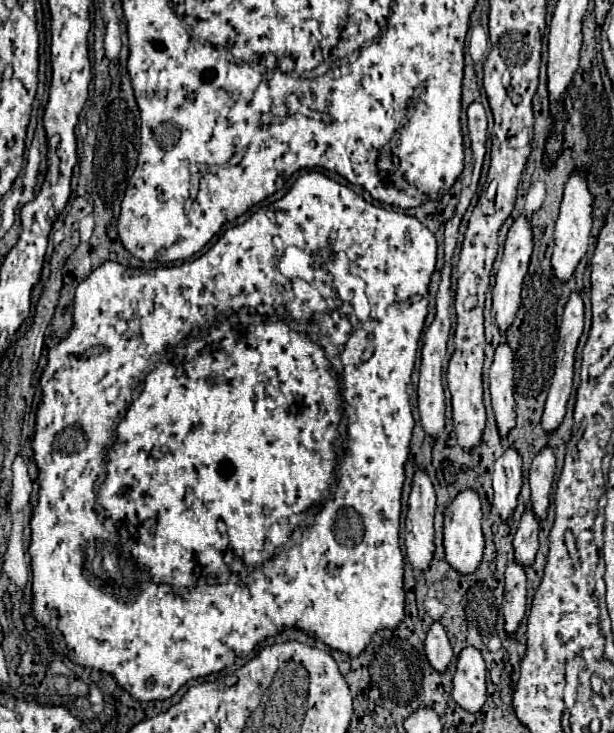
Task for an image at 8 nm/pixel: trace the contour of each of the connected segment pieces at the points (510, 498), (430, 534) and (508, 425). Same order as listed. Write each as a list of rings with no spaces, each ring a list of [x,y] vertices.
[[[506,447],[494,461],[492,473],[494,507],[502,519],[508,519],[516,507],[516,499],[522,487],[522,457],[514,447]]]
[[[416,469],[406,513],[406,555],[416,569],[426,569],[434,553],[434,509],[436,493],[424,469]]]
[[[504,339],[496,351],[494,359],[488,371],[488,381],[490,381],[490,393],[492,393],[492,407],[496,413],[498,429],[500,435],[506,437],[508,431],[514,427],[514,397],[512,397],[512,359],[514,353]]]

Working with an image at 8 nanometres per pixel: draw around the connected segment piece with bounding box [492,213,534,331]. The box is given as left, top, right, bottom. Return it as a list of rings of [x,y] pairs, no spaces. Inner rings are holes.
[[[522,213],[522,215],[516,217],[514,225],[508,231],[508,237],[506,237],[506,243],[504,243],[502,263],[500,263],[498,273],[496,273],[496,285],[492,289],[492,309],[496,313],[496,323],[498,323],[500,331],[506,331],[512,325],[512,321],[516,317],[516,311],[520,307],[520,291],[522,291],[524,275],[528,271],[528,261],[530,261],[530,255],[532,255],[532,247],[534,247],[532,223],[526,217],[526,213]]]

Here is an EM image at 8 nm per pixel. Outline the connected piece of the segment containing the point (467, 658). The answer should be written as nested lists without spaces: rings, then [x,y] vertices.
[[[464,647],[458,655],[452,697],[470,713],[480,711],[486,701],[486,665],[476,647]]]

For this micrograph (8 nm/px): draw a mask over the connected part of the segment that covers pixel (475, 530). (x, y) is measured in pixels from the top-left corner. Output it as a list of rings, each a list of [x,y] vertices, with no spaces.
[[[474,489],[460,491],[444,511],[444,549],[446,561],[460,573],[472,573],[484,551],[484,537],[482,537],[482,503]]]

